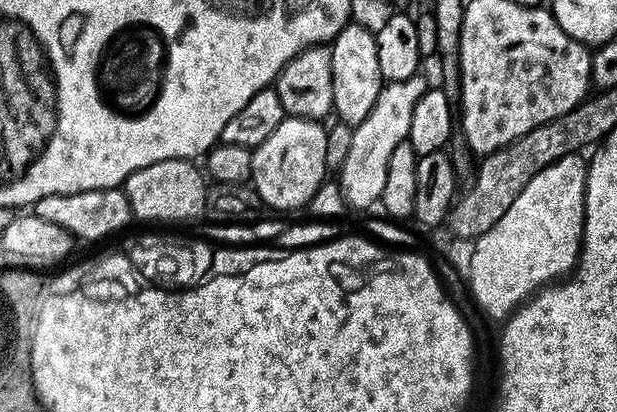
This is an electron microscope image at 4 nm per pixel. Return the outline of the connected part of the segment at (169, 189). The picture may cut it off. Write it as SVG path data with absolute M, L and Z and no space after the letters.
M167 160L134 170L134 174L130 174L122 185L133 217L148 224L184 224L187 220L198 219L200 215L203 217L209 185L204 184L205 173L201 169L200 173L194 165L192 160Z

